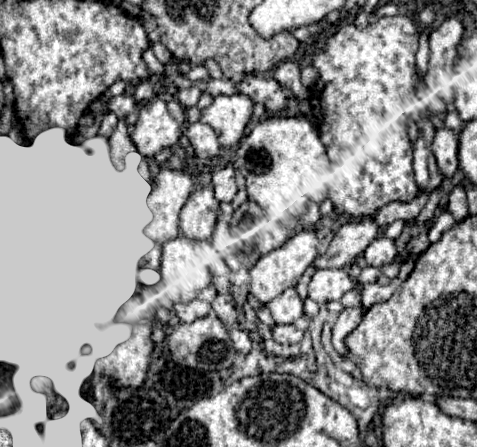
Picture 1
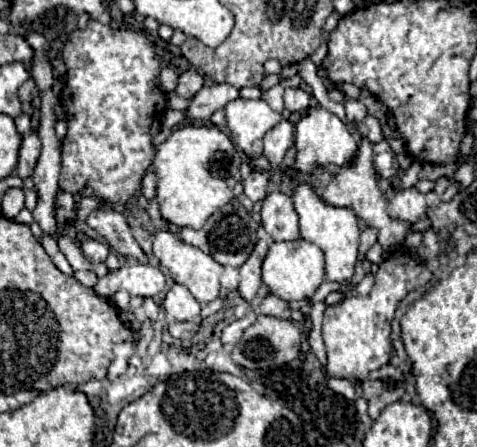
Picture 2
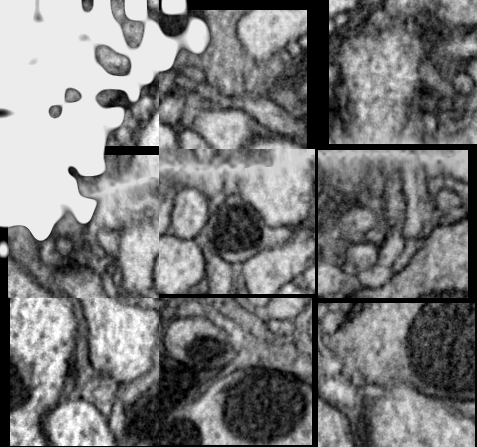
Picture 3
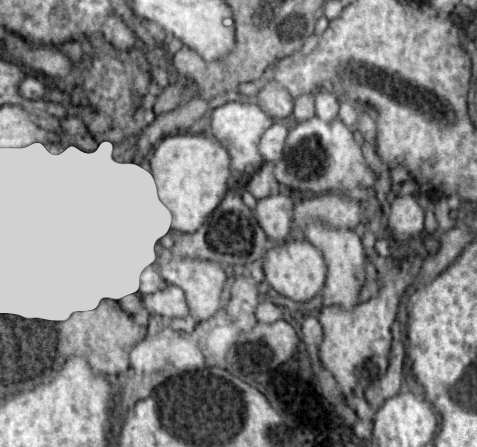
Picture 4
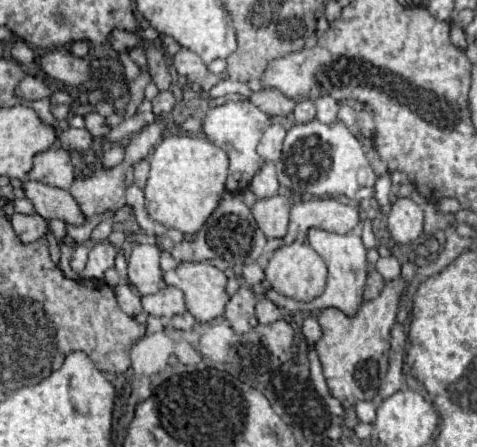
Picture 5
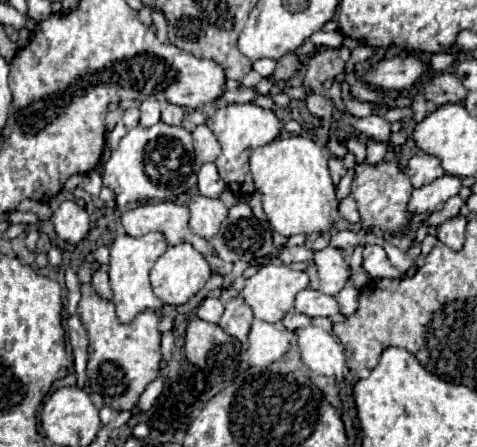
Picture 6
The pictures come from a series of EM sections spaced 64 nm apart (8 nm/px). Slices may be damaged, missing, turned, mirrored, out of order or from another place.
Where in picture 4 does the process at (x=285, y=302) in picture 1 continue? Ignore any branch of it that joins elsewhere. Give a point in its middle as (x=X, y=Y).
(x=170, y=303)

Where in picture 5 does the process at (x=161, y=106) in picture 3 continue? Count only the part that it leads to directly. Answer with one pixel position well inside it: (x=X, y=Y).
(x=305, y=111)

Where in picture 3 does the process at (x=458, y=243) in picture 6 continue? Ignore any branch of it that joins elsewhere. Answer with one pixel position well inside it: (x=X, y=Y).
(x=419, y=214)

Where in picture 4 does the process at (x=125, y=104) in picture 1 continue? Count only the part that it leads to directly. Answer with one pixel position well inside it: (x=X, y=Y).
(x=348, y=115)

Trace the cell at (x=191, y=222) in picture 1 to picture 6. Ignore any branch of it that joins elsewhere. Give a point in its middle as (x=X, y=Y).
(x=205, y=214)

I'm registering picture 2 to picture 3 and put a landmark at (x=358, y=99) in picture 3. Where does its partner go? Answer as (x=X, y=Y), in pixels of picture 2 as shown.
(x=134, y=105)

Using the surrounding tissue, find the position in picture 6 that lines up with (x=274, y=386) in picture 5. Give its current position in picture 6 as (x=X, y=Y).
(x=202, y=386)

